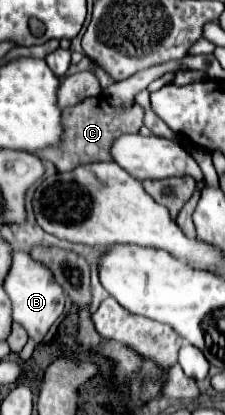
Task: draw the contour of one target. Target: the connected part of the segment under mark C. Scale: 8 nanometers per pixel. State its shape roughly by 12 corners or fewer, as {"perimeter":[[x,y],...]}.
{"perimeter":[[87,97],[63,111],[59,149],[37,153],[63,173],[111,161],[113,141],[139,133],[143,107]]}

